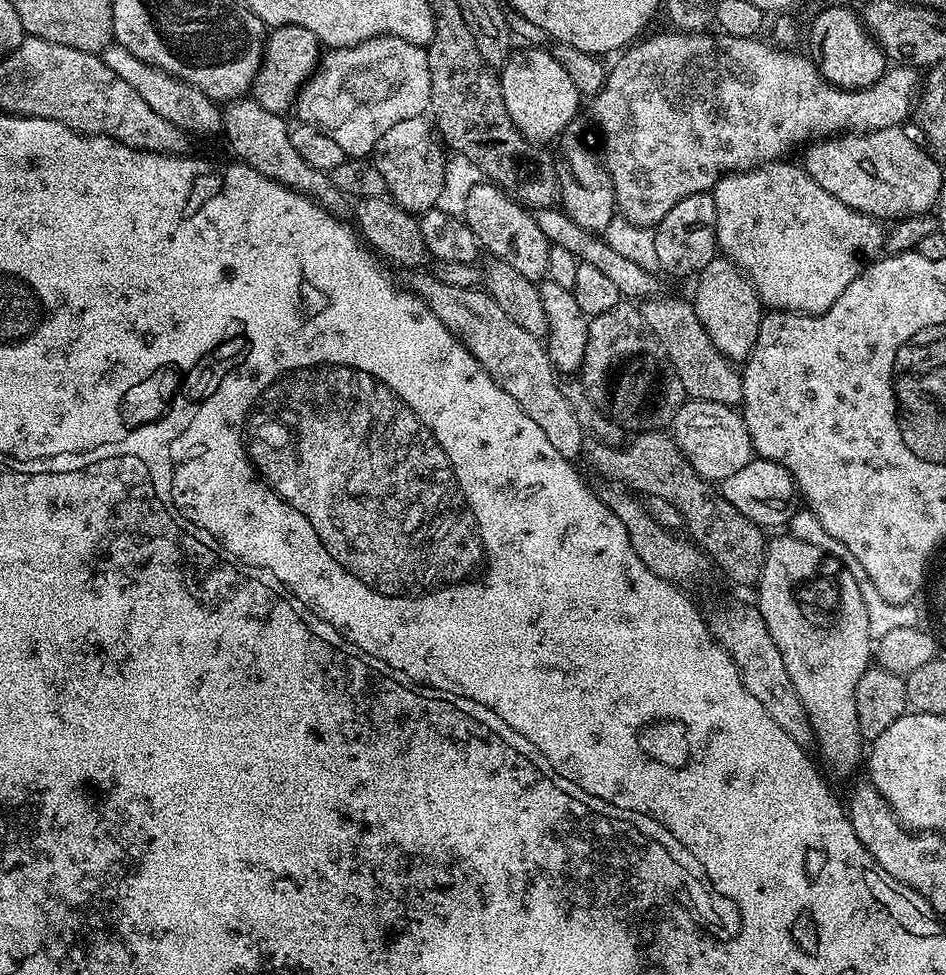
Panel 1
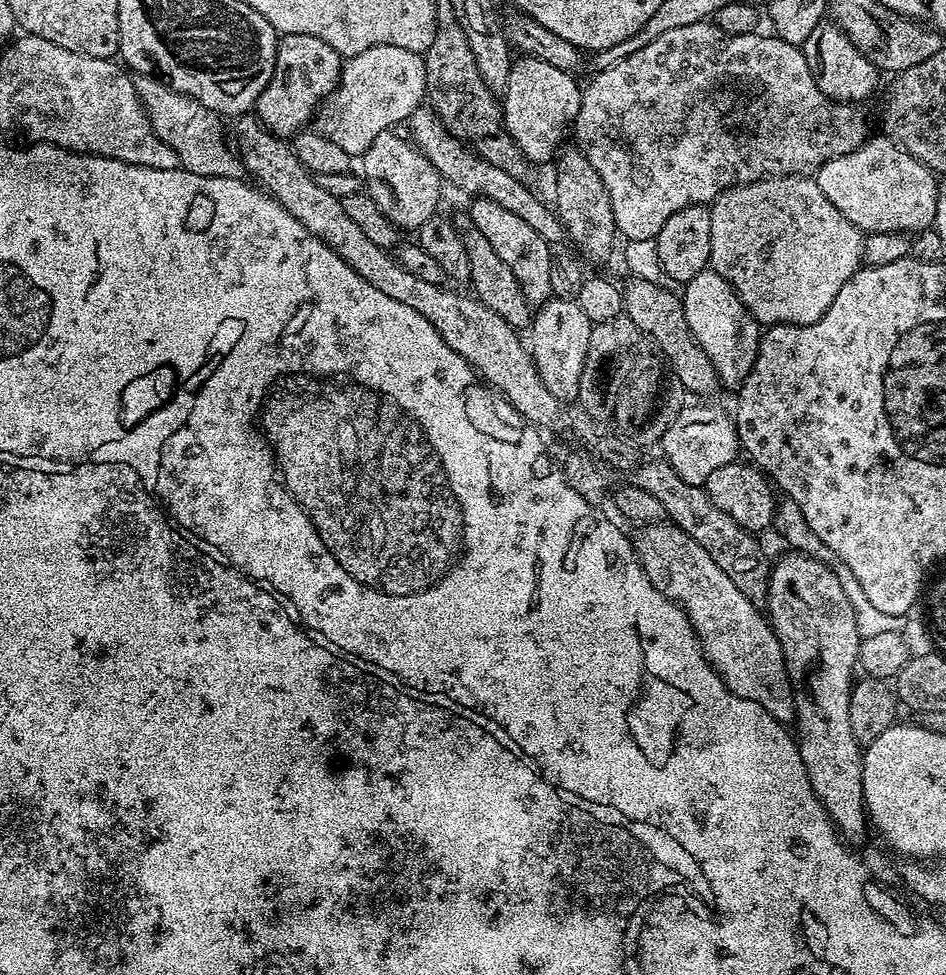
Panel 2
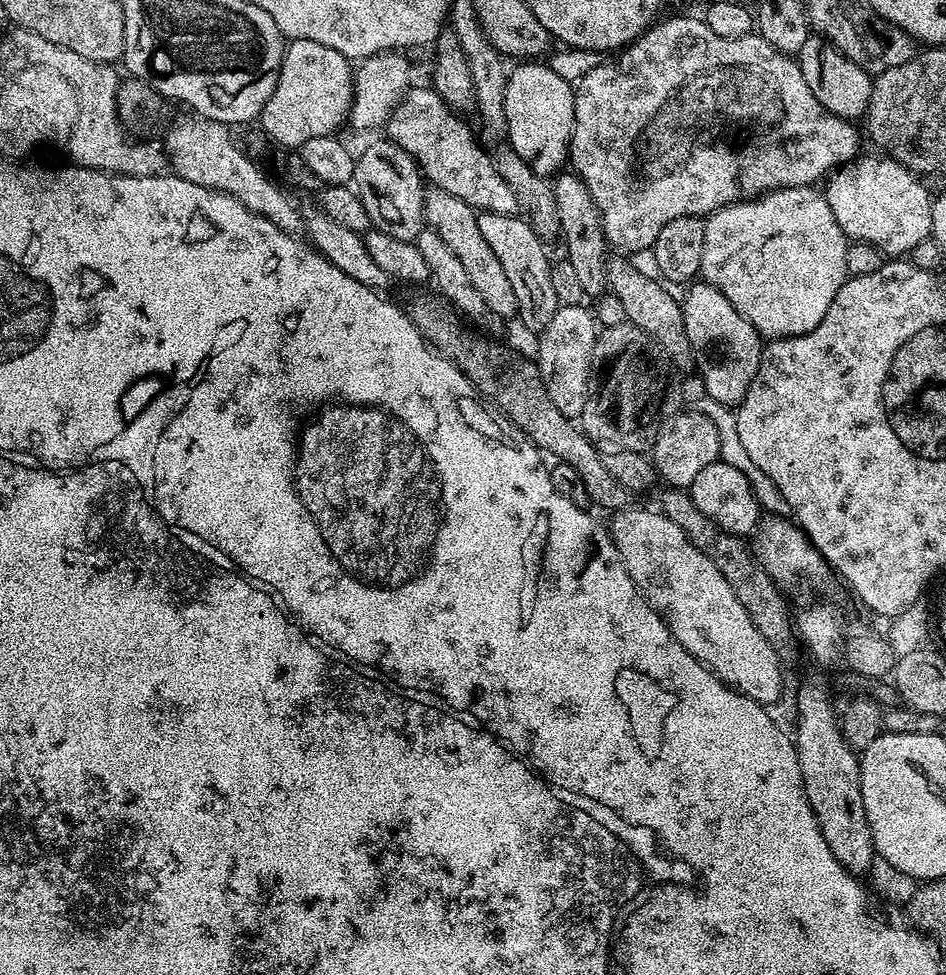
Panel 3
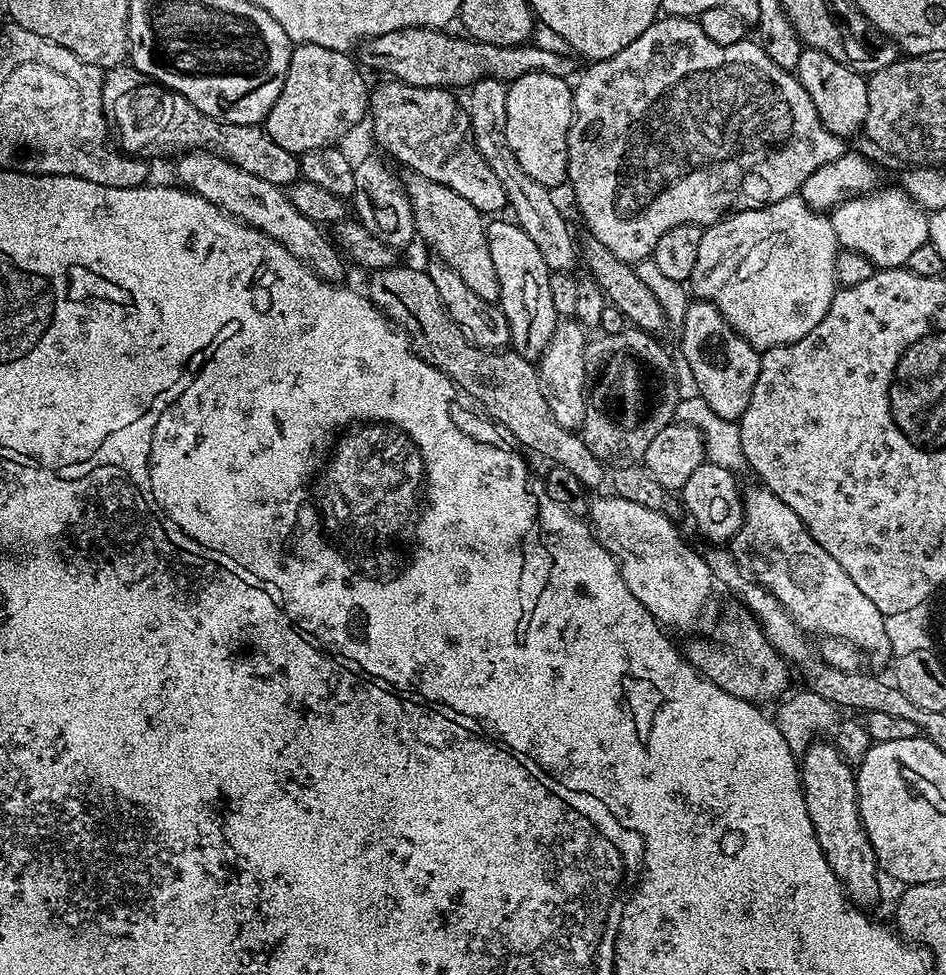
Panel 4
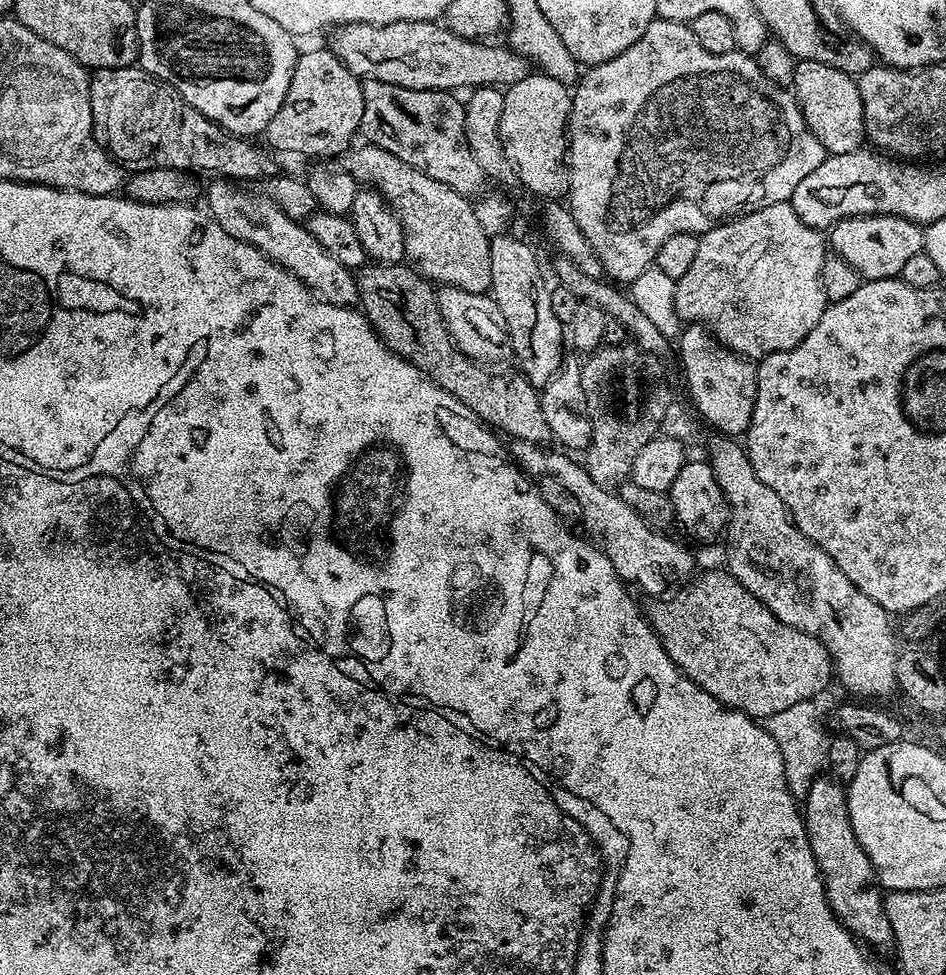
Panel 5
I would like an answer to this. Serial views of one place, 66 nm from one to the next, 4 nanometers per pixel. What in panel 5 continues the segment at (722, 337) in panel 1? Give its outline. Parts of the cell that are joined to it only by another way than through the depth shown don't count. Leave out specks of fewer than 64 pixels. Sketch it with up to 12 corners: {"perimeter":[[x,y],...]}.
{"perimeter":[[703,324],[678,347],[696,407],[733,438],[754,414],[756,364]]}

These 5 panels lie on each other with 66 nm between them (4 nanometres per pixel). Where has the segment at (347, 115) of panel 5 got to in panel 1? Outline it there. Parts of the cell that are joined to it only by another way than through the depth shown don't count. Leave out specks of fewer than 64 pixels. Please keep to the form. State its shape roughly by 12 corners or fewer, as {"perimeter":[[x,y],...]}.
{"perimeter":[[303,26],[272,28],[251,99],[284,114],[320,67]]}

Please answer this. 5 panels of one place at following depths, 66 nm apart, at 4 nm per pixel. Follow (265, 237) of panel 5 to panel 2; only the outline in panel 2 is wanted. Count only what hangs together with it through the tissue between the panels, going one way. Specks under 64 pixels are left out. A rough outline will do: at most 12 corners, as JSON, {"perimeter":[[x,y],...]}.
{"perimeter":[[137,75],[152,129],[194,174],[241,179],[225,121],[156,76]]}

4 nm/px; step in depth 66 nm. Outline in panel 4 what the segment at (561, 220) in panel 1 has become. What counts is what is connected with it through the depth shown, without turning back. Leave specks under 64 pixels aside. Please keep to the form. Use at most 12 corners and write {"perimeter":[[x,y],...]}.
{"perimeter":[[447,88],[371,89],[372,136],[397,165],[503,213],[506,190]]}

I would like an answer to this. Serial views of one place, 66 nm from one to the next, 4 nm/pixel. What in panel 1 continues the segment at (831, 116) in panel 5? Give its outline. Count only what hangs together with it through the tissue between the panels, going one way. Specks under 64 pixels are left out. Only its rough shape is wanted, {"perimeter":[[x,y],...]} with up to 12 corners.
{"perimeter":[[824,8],[808,28],[835,88],[874,86],[886,57],[859,13]]}

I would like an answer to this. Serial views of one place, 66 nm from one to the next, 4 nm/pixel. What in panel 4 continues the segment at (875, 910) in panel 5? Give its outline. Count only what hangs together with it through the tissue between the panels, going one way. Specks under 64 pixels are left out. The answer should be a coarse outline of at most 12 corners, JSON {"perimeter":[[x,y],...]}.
{"perimeter":[[835,743],[798,762],[806,814],[857,906],[882,873],[860,817],[856,773]]}

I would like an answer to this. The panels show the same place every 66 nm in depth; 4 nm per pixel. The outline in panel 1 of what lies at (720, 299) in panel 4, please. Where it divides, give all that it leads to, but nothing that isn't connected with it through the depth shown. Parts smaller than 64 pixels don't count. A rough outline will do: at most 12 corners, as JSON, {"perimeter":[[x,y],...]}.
{"perimeter":[[799,163],[711,191],[765,309],[825,312],[883,249]]}

